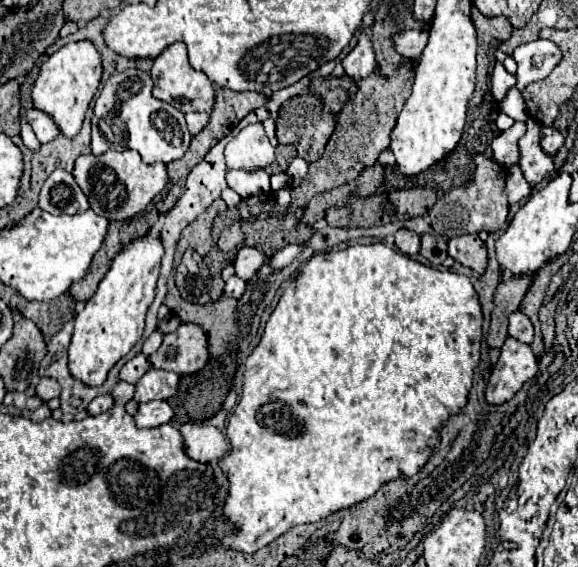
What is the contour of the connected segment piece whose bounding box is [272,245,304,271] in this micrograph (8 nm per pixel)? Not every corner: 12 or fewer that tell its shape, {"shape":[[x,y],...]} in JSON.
{"shape":[[286,245],[272,257],[274,269],[292,263],[304,245]]}

